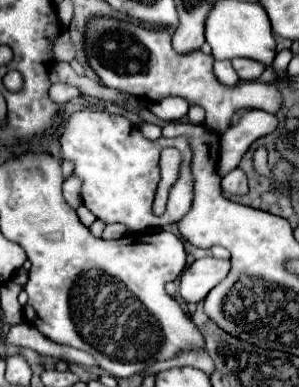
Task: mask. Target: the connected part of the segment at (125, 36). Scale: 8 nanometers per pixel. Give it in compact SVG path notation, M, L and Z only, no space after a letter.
M95 18L95 20L91 20L91 24L87 28L85 48L87 48L87 58L89 58L91 68L99 74L99 78L105 86L125 90L129 94L135 94L141 100L147 100L147 102L149 100L159 102L167 96L185 98L189 102L189 106L201 106L205 110L205 120L201 122L201 126L205 126L209 132L215 132L217 136L221 136L231 126L231 120L239 108L257 108L257 110L265 110L271 114L275 114L279 110L281 94L277 92L275 86L261 84L261 82L243 82L237 86L225 86L213 74L213 56L207 56L203 52L193 52L189 56L177 56L173 52L169 40L171 40L169 30L145 30L131 22Z

